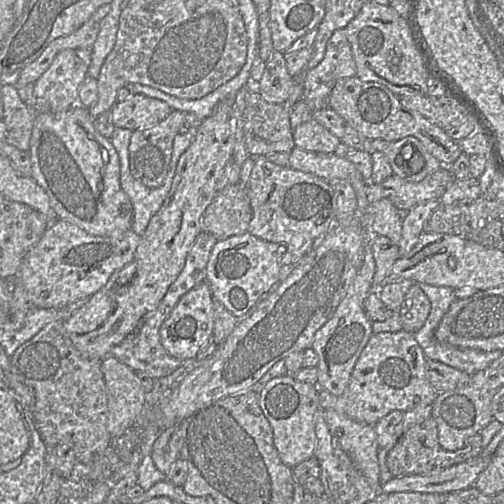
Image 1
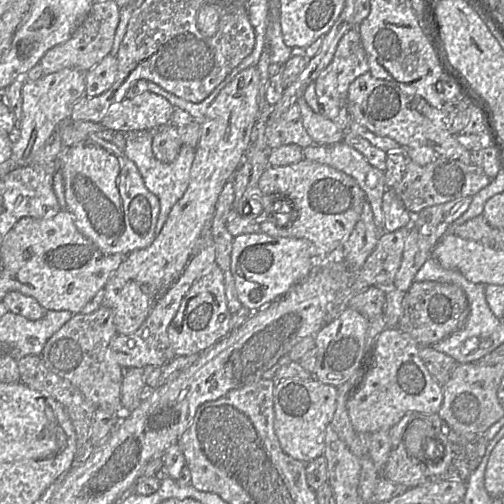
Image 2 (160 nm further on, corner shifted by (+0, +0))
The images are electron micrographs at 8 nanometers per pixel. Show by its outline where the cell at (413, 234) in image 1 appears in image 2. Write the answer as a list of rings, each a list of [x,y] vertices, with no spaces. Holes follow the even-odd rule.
[[[411,223],[404,243],[401,264],[396,272],[392,287],[406,292],[414,282],[417,271],[430,255],[431,249],[419,237],[415,223]]]

